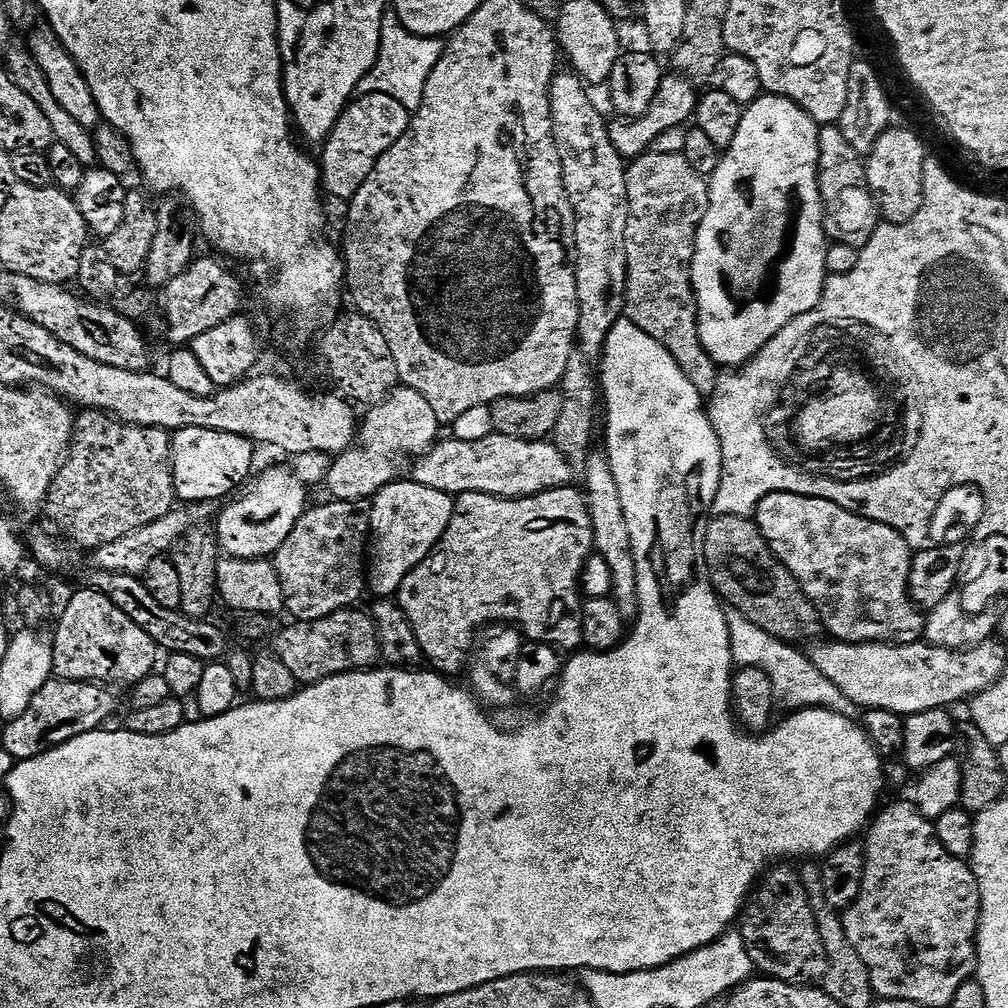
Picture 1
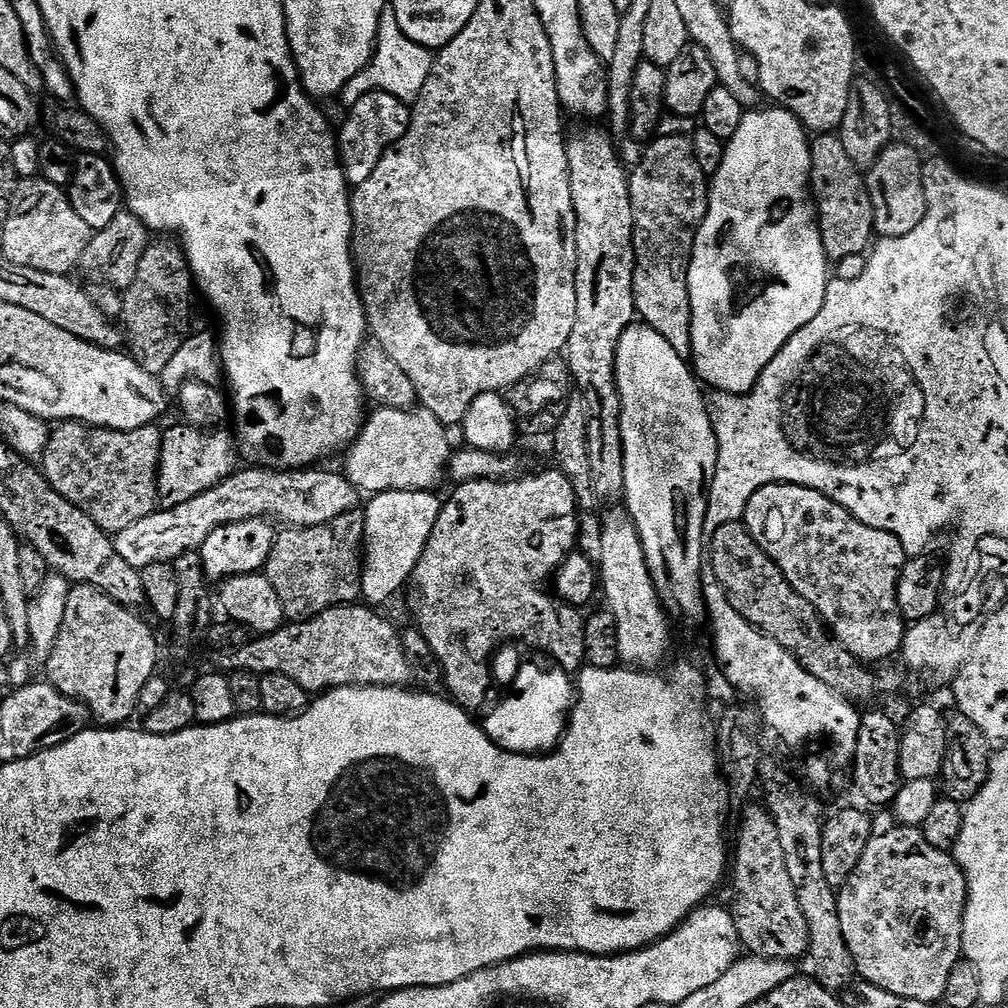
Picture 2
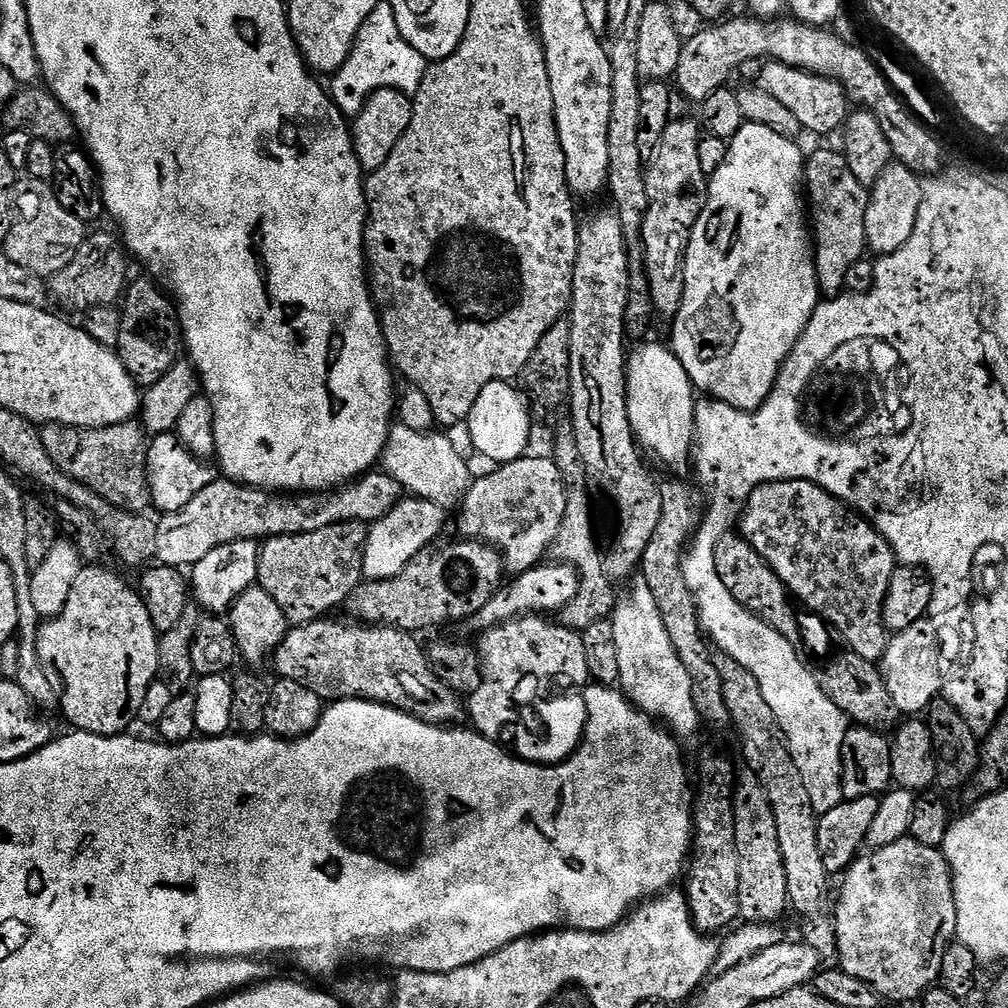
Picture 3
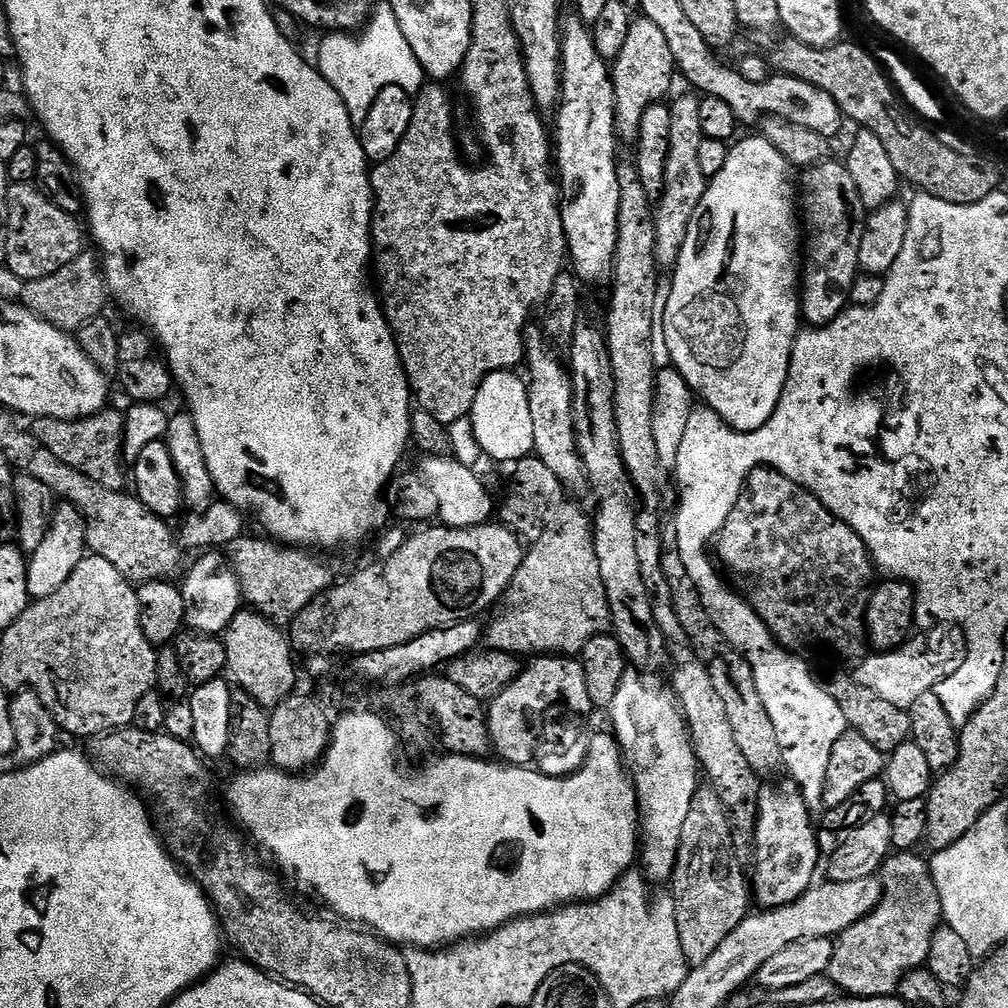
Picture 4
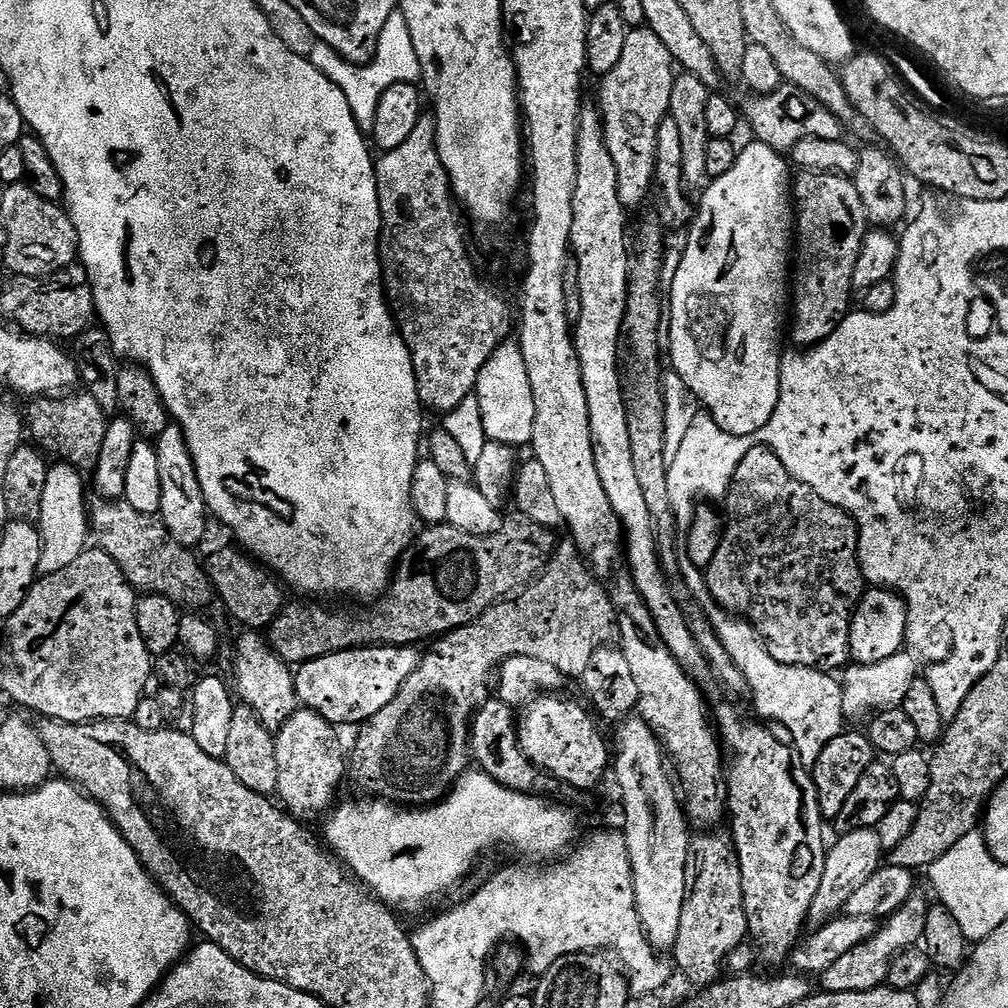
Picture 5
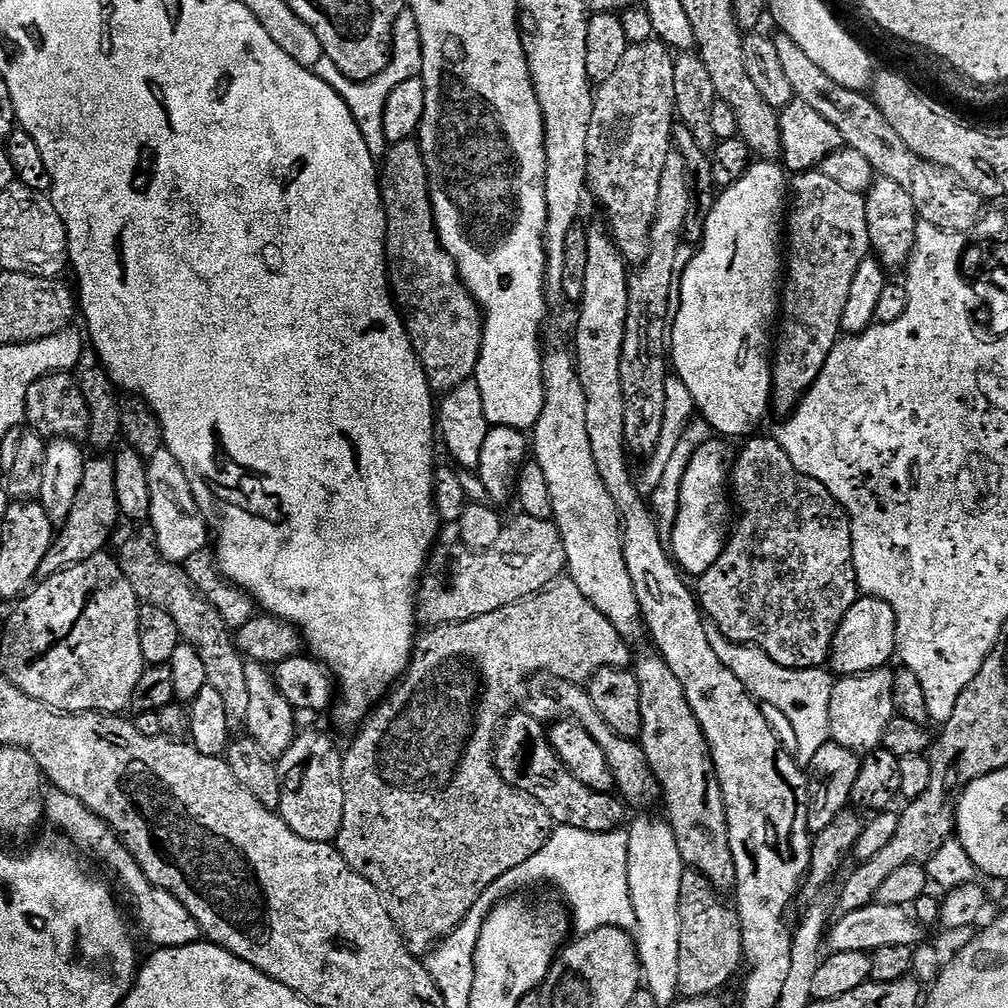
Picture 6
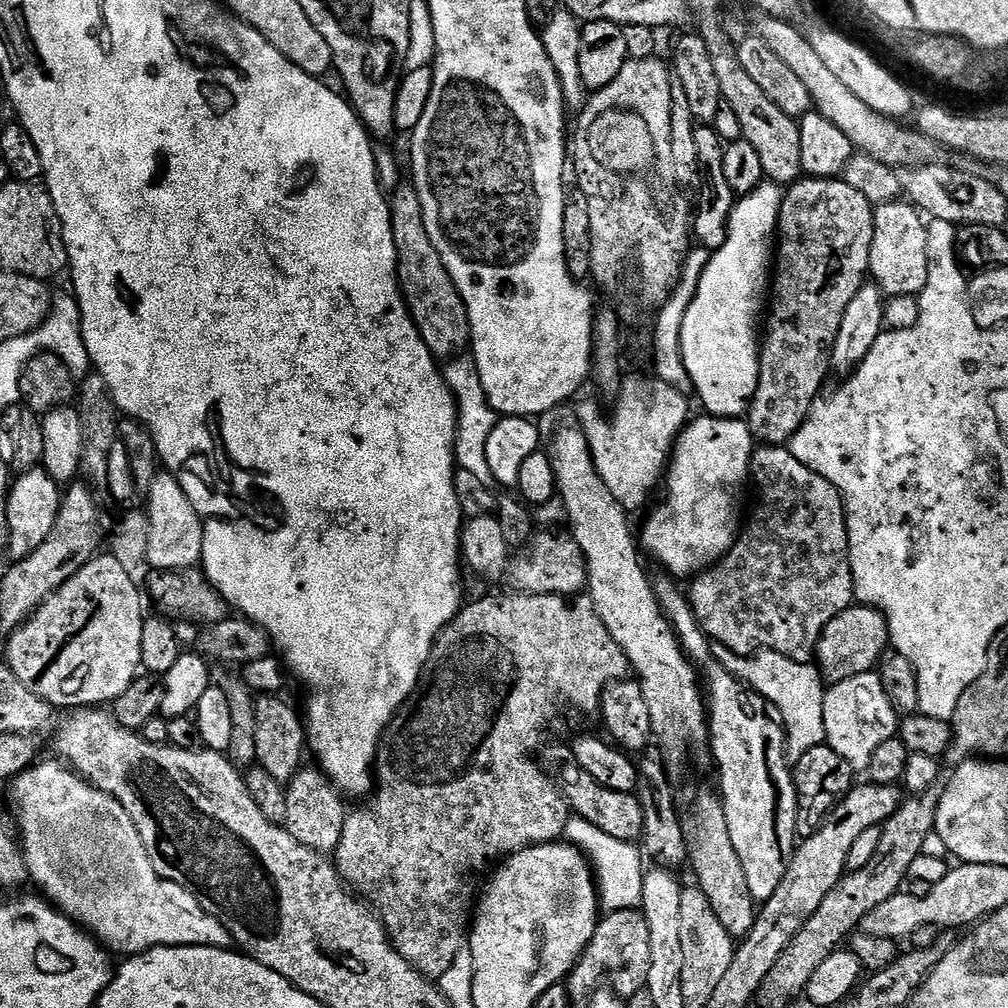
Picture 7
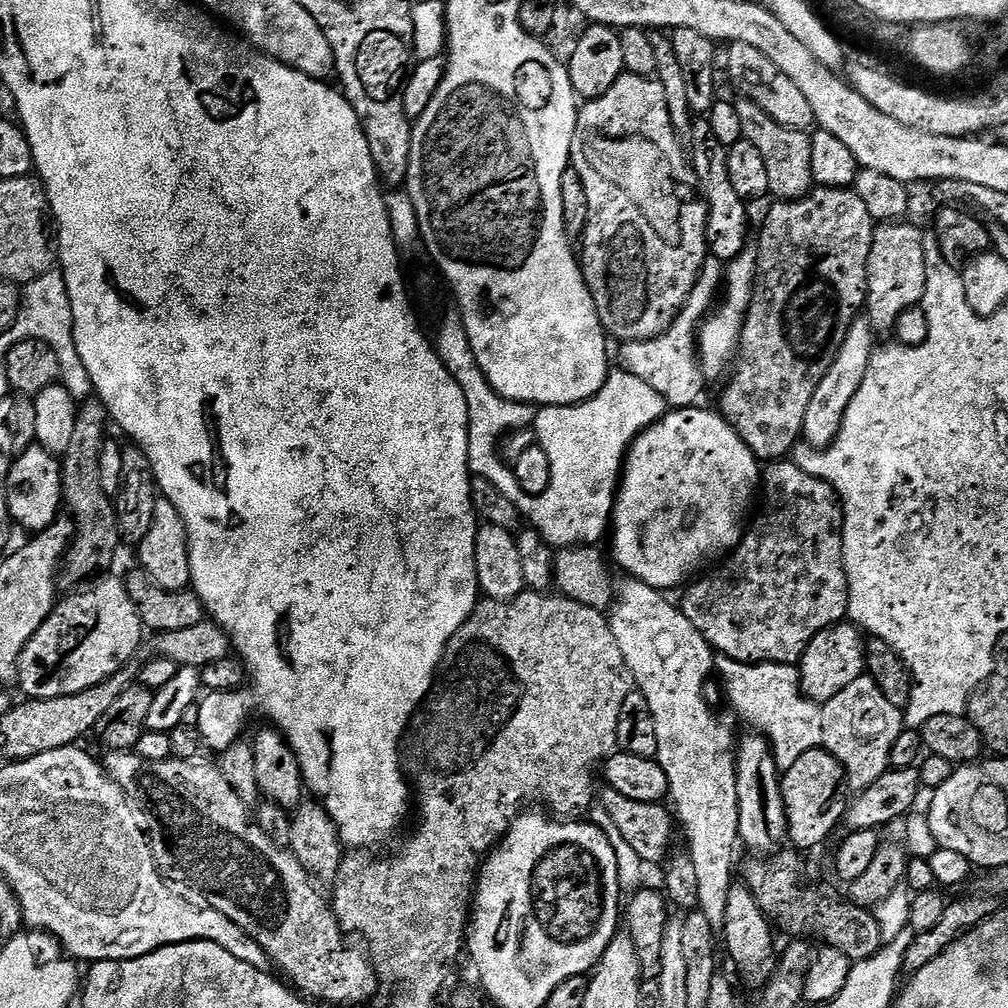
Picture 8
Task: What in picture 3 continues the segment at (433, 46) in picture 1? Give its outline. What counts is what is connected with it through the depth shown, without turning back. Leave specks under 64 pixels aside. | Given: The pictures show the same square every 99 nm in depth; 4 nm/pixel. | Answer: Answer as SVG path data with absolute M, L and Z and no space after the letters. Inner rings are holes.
M382 2L372 11L370 18L366 18L352 43L346 62L331 77L330 95L345 118L355 118L364 109L368 97L380 88L393 88L405 92L409 98L415 97L425 67L424 56L418 54L418 50L414 50L406 38L402 38L402 30L398 30L398 18L394 18L391 3Z

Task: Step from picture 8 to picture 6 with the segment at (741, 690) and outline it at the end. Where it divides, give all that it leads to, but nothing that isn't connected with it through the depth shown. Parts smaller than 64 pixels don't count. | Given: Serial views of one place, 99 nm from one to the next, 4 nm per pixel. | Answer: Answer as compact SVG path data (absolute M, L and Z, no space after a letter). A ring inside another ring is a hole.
M706 623L710 646L730 671L746 686L761 704L774 706L792 723L791 735L796 736L801 761L810 762L834 732L834 676L824 668L787 668L774 662L768 653L751 644L736 644L717 624ZM807 692L813 692L812 700ZM804 759L804 760L803 760Z

